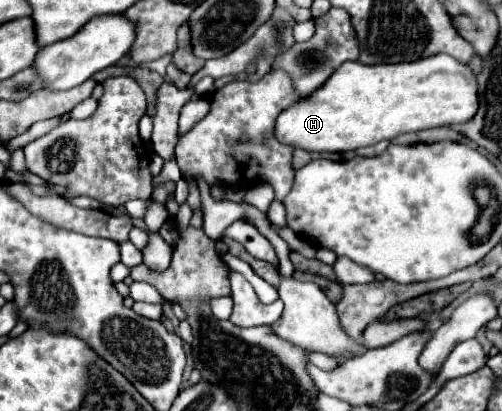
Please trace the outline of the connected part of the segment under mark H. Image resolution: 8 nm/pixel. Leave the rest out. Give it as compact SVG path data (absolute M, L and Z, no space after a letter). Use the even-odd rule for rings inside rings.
M433 55L427 59L397 65L361 65L359 61L347 61L333 71L329 81L325 81L321 89L315 89L311 95L281 111L275 121L273 135L277 137L277 141L293 145L293 149L343 153L375 145L381 139L395 139L397 135L409 131L465 123L473 117L473 113L477 113L477 105L477 81L471 69L449 55Z

